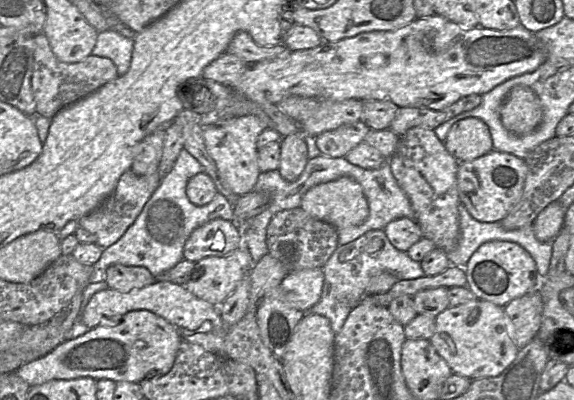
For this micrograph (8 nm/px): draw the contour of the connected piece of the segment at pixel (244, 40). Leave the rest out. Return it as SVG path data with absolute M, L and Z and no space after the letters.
M245 31L237 32L226 49L226 53L239 57L246 64L274 59L284 56L287 52L293 51L289 51L284 44L266 47L259 46L249 33Z

